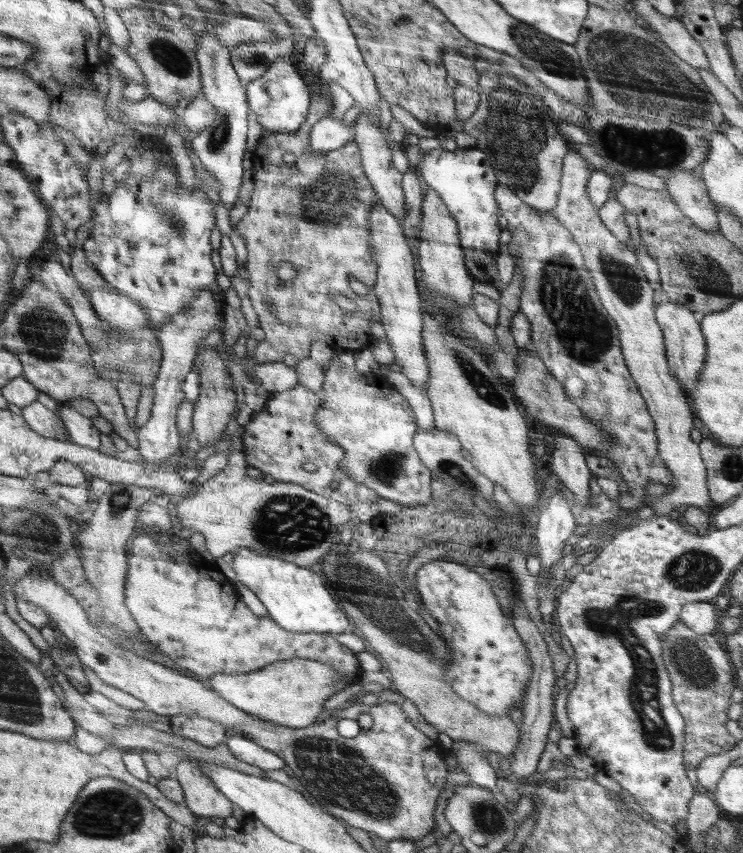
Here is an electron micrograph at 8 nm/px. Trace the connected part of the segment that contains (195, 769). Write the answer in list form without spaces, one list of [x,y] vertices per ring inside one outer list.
[[[184,759],[176,767],[176,780],[184,793],[184,804],[196,815],[224,819],[231,816],[234,803],[199,767],[200,762]]]

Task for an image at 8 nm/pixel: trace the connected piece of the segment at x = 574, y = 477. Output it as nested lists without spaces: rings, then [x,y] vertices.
[[[568,435],[555,438],[549,469],[572,491],[577,503],[589,507],[590,481],[593,474],[585,461],[585,450]]]

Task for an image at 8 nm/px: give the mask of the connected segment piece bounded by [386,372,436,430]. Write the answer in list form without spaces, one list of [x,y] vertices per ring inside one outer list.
[[[390,372],[387,374],[387,380],[393,384],[406,402],[410,405],[414,413],[418,429],[432,430],[434,426],[433,410],[429,398],[414,386],[406,376],[398,372]]]

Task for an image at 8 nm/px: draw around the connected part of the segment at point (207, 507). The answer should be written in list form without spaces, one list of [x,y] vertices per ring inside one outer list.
[[[242,451],[228,453],[228,463],[222,471],[199,486],[199,489],[178,501],[177,520],[182,528],[200,532],[206,539],[207,548],[215,560],[222,563],[224,554],[235,553],[249,548],[256,554],[272,555],[274,558],[296,563],[296,566],[312,566],[330,552],[332,544],[338,540],[338,526],[348,524],[350,509],[336,500],[316,494],[295,482],[275,481],[273,484],[264,479],[252,479],[246,473],[247,462]]]

